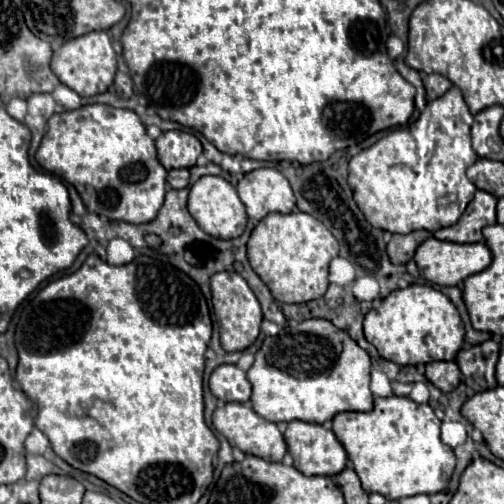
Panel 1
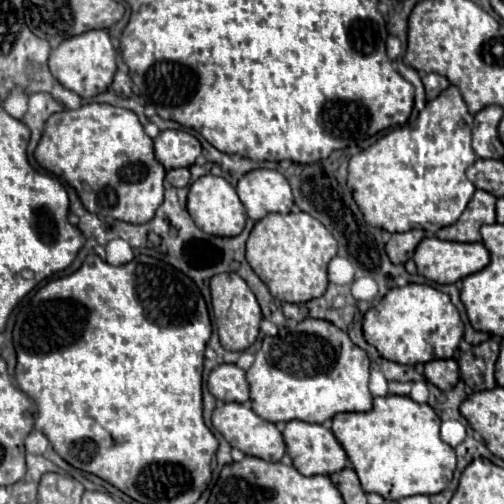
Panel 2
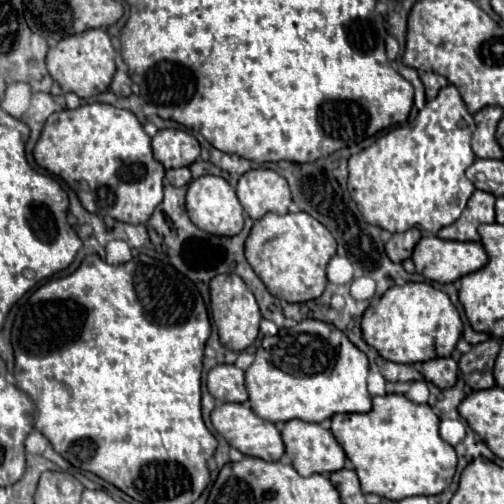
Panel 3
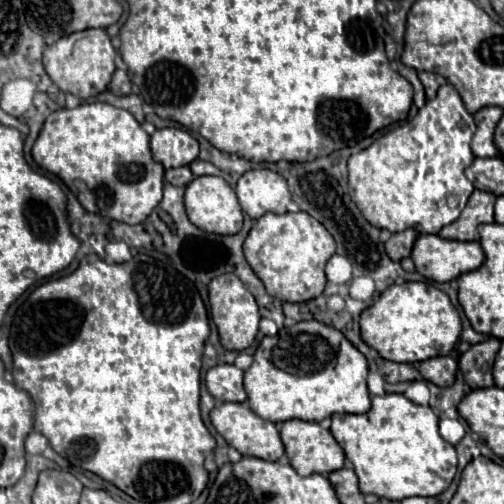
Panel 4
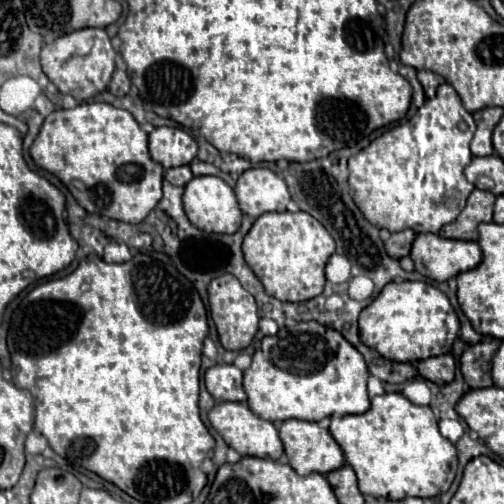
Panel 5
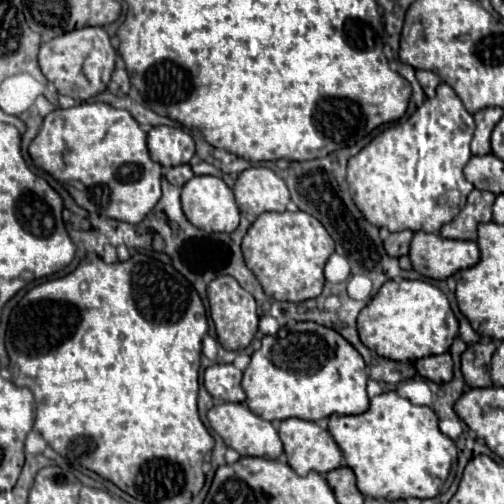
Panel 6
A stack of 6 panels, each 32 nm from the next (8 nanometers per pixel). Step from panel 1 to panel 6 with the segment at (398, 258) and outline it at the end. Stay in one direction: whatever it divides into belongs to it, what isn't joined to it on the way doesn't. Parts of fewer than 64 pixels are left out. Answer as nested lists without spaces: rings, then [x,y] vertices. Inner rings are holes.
[[[404,230],[404,232],[396,232],[396,234],[390,234],[386,240],[384,240],[384,250],[388,252],[388,256],[404,256],[408,252],[408,246],[410,246],[410,240],[412,240],[414,232],[412,230]]]

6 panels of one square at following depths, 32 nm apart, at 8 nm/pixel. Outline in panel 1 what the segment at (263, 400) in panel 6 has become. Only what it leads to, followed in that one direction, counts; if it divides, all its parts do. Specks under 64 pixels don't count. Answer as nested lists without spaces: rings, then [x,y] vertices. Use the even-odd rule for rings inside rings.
[[[310,318],[296,326],[286,326],[274,338],[264,338],[262,348],[256,352],[256,360],[248,370],[252,384],[252,408],[258,416],[270,422],[314,422],[322,424],[332,420],[340,412],[370,412],[374,396],[370,392],[370,356],[340,328],[328,320]]]

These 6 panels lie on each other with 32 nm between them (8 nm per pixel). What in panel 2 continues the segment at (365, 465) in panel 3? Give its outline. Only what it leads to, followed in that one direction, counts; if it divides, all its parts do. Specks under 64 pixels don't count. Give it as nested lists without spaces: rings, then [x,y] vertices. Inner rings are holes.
[[[408,396],[374,398],[374,408],[364,414],[336,414],[332,432],[346,450],[362,490],[376,492],[386,500],[442,492],[456,470],[454,448],[440,438],[440,418],[428,404],[418,404]]]

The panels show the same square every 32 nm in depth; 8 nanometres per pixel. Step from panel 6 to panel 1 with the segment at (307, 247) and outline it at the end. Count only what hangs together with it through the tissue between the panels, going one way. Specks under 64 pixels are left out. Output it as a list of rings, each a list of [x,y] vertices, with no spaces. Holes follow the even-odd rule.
[[[272,212],[256,224],[248,240],[248,262],[252,270],[278,302],[288,304],[310,302],[326,294],[328,264],[334,256],[338,256],[336,238],[320,220],[306,212]]]

